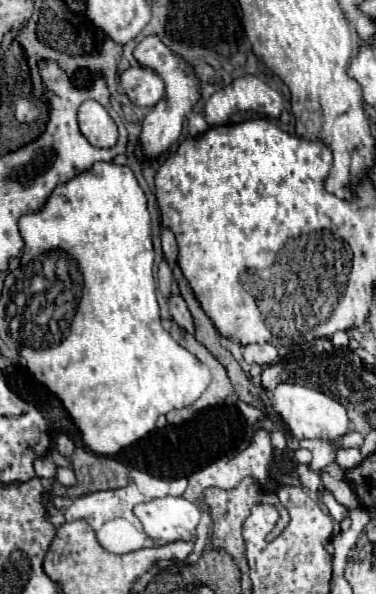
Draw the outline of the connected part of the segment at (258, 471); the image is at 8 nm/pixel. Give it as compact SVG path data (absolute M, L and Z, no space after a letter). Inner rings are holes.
M258 431L252 439L252 445L246 447L244 451L240 451L238 455L228 455L228 457L222 457L218 461L214 461L212 465L200 469L198 473L190 475L188 477L188 487L184 493L184 497L192 503L196 503L198 507L204 503L204 491L208 487L220 487L220 489L229 490L238 485L243 477L254 477L256 481L260 483L266 483L266 469L270 467L272 463L272 443L270 443L270 435L266 431Z

